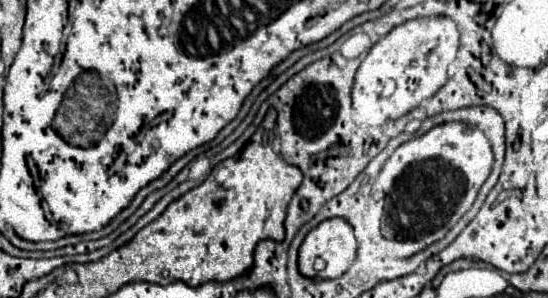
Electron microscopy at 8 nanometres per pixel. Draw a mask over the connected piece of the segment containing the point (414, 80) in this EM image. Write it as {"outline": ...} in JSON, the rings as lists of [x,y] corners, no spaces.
{"outline":[[[445,16],[437,18],[415,18],[395,26],[369,50],[361,62],[355,84],[353,84],[353,114],[361,116],[361,124],[383,124],[387,118],[401,118],[409,110],[417,108],[423,100],[431,98],[447,82],[447,66],[455,60],[459,48],[459,30]]]}

